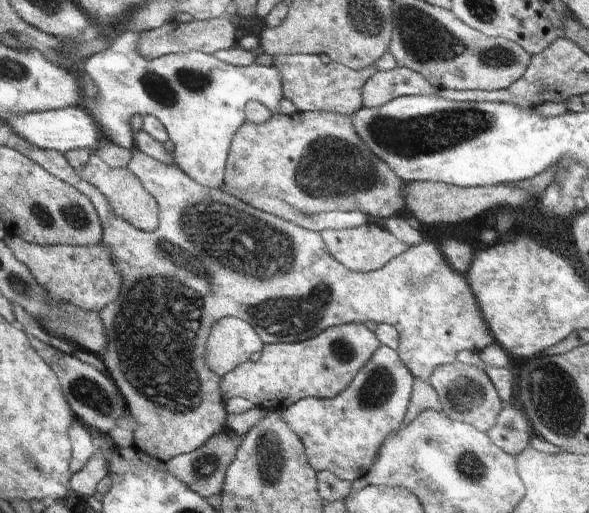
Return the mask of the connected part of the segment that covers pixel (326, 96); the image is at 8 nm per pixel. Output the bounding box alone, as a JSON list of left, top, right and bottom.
[274,55,378,115]

